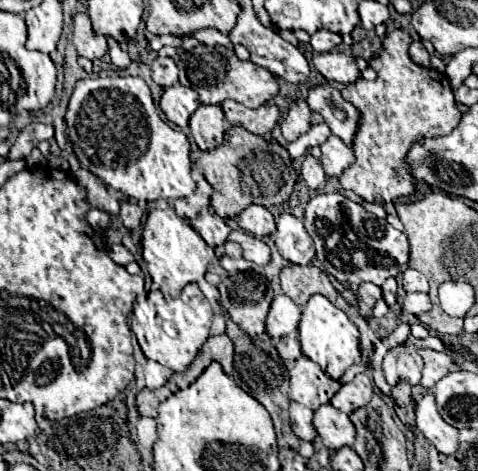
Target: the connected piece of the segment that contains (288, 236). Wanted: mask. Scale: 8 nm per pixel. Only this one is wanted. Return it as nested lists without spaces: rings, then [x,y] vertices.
[[[282,212],[276,220],[276,226],[278,230],[274,234],[274,244],[278,252],[292,264],[310,264],[314,258],[314,242],[306,232],[302,220],[288,212]]]

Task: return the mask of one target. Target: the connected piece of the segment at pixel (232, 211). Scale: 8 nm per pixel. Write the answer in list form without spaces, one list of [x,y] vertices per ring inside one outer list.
[[[228,126],[224,142],[214,150],[204,152],[198,164],[204,168],[204,176],[214,188],[210,205],[222,218],[236,218],[252,204],[264,208],[284,204],[290,200],[298,182],[292,158],[284,146],[274,140],[266,140],[264,136],[256,136],[240,126]]]

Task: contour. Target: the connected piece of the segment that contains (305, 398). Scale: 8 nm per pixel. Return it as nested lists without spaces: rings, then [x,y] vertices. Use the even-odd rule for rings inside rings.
[[[300,356],[300,360],[296,360],[290,368],[288,398],[312,410],[328,404],[340,388],[342,384],[338,380],[332,380],[324,370],[320,370],[316,362],[308,360],[306,356]]]

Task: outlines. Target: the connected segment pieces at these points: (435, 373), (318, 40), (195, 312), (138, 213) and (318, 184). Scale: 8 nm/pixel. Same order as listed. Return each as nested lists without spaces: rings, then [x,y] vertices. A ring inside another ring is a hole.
[[[418,348],[418,354],[424,360],[422,382],[420,382],[420,386],[424,390],[432,390],[438,378],[446,376],[450,372],[450,368],[456,368],[456,360],[454,360],[452,354],[436,352],[436,350],[430,350],[430,348]]]
[[[318,30],[316,34],[312,34],[312,48],[318,52],[318,54],[324,54],[324,52],[330,52],[334,50],[338,44],[342,42],[342,38],[334,32],[328,32],[328,30]]]
[[[188,284],[178,298],[170,300],[156,300],[148,304],[144,310],[136,310],[134,320],[132,320],[132,332],[138,338],[138,344],[144,352],[146,358],[160,362],[162,366],[174,370],[174,372],[184,372],[202,344],[208,338],[208,330],[212,324],[212,308],[204,294],[200,292],[198,284]]]
[[[130,198],[128,200],[120,200],[120,218],[122,218],[122,224],[128,230],[138,230],[140,228],[142,214],[144,214],[144,210],[136,202],[132,202]]]
[[[310,152],[304,156],[304,164],[302,164],[302,174],[304,182],[308,184],[310,190],[316,190],[316,188],[322,188],[324,186],[324,168],[322,168],[322,162],[320,158],[312,156]]]

